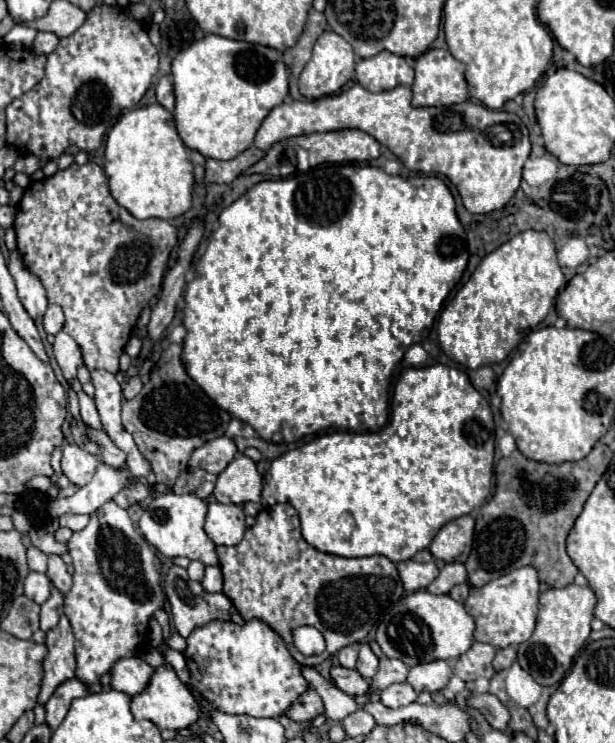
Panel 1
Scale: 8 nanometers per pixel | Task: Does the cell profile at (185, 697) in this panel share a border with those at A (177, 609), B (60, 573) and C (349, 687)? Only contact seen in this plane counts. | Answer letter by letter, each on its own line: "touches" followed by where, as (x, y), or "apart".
A: apart
B: apart
C: apart

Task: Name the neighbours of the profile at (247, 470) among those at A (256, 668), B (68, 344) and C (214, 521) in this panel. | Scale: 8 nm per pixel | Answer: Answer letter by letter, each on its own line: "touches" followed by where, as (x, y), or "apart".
A: apart
B: apart
C: touches (225, 503)

